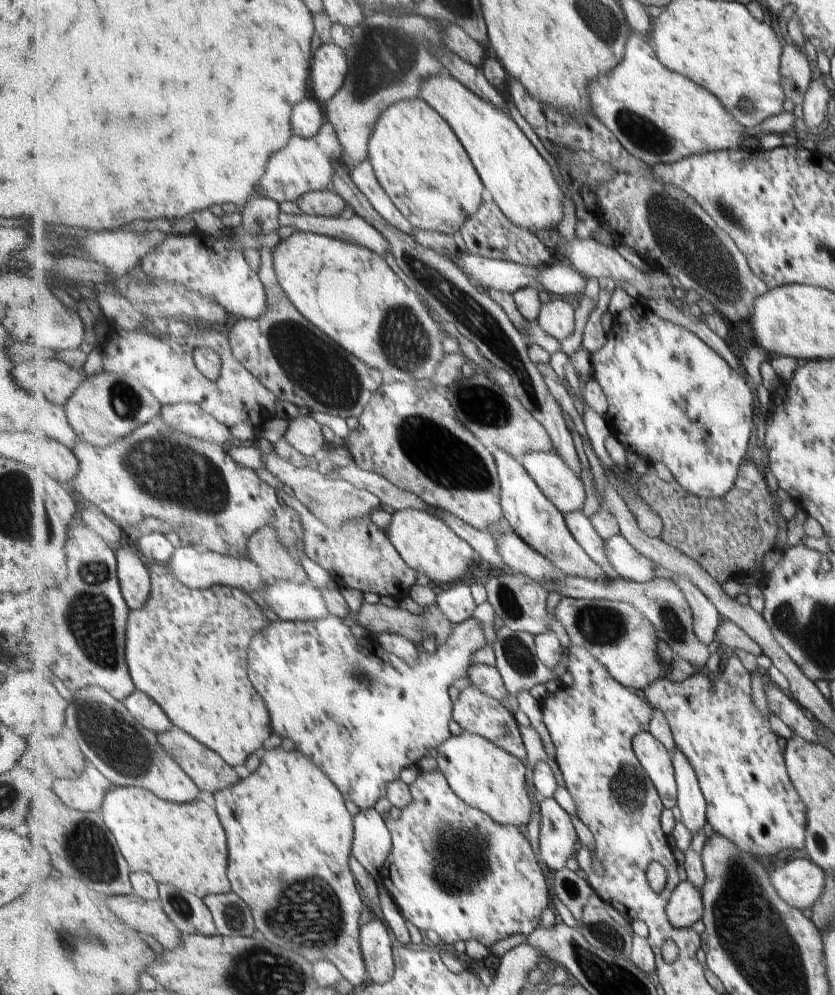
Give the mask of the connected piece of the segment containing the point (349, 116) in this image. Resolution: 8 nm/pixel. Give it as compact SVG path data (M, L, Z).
M371 10L366 16L365 24L352 31L355 42L350 48L343 48L349 58L349 74L347 74L346 83L337 96L323 106L327 119L335 126L344 153L356 164L369 158L368 146L371 135L377 121L386 109L407 99L423 98L420 93L422 83L430 77L441 77L442 75L454 77L454 74L445 65L442 65L436 54L432 52L433 48L441 55L449 48L444 39L446 32L442 29L445 21L429 19L419 14L397 15Z

